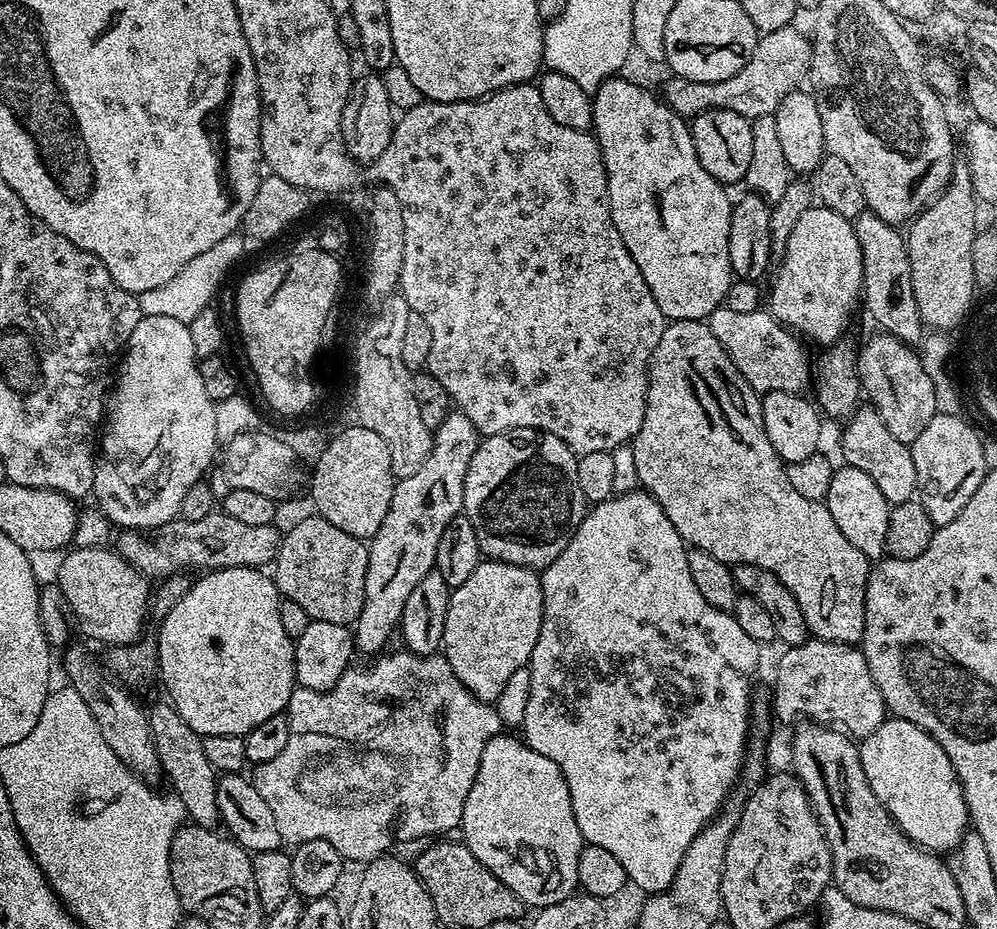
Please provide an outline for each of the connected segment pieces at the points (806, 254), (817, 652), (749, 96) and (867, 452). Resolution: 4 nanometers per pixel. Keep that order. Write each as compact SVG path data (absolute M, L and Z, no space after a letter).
M823 206L806 210L790 233L786 254L777 268L780 269L772 284L770 311L780 324L819 346L832 345L848 332L852 311L861 303L864 286L862 246L858 246L853 221Z
M809 638L802 644L793 644L783 649L780 661L776 664L776 677L772 680L770 703L777 721L792 720L796 715L825 726L836 725L853 738L863 738L874 734L886 719L884 699L870 674L863 651L851 644L839 644L829 640Z
M789 26L763 33L757 39L746 66L742 66L734 78L722 78L722 82L694 82L673 75L662 84L662 99L685 118L697 116L706 110L734 110L734 114L742 114L747 120L757 120L773 115L782 98L805 83L811 61L811 39L805 33L803 36L796 26Z
M860 406L846 420L844 428L844 456L847 467L866 470L870 478L882 490L889 505L901 504L917 495L916 475L912 449L898 442L882 422L882 418L871 406Z

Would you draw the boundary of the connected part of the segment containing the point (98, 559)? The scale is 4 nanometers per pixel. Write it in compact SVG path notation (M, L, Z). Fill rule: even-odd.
M76 546L65 551L60 558L60 569L54 580L70 602L79 631L81 628L90 639L101 640L107 646L137 643L141 639L140 631L144 628L144 616L146 620L150 612L149 577L130 566L130 562L123 560L108 546Z

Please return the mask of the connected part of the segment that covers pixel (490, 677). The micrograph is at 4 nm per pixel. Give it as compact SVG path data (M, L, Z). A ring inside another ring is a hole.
M481 559L480 564L462 582L462 586L451 589L448 609L444 619L444 633L440 639L442 655L454 670L458 682L474 694L474 698L485 702L496 699L508 688L508 683L516 676L516 671L527 669L528 661L534 654L534 642L538 642L538 630L542 630L542 582L540 572L526 566L514 566L510 562Z

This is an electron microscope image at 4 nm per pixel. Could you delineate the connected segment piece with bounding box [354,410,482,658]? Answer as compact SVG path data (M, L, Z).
M457 410L449 411L448 417L434 429L432 449L427 458L413 470L411 476L397 479L396 489L390 498L390 510L386 510L386 518L382 521L382 526L378 526L378 534L374 534L368 544L366 594L354 625L354 648L357 653L365 652L368 658L372 658L389 647L388 639L399 629L402 610L406 610L406 598L410 598L414 586L418 586L418 582L422 582L426 574L434 571L442 530L450 526L455 516L461 515L464 507L466 470L481 439L481 434L476 431L466 414Z

